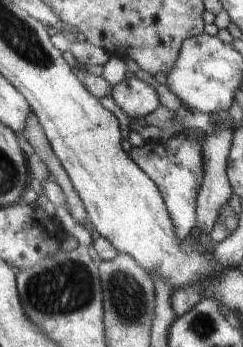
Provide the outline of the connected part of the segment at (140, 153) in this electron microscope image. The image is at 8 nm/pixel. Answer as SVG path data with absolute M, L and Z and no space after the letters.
M185 134L170 136L159 143L160 146L157 146L156 150L151 150L147 147L132 147L128 154L158 187L171 221L174 223L175 233L182 240L190 235L192 228L197 224L197 196L202 186L204 174L201 153L202 143L190 140Z

